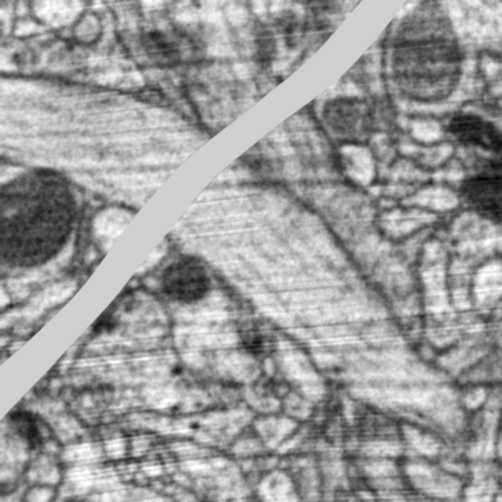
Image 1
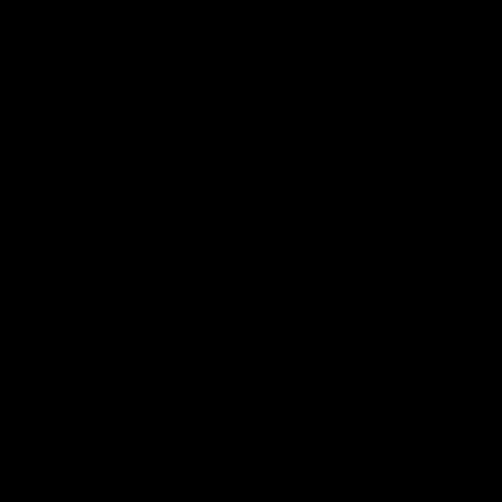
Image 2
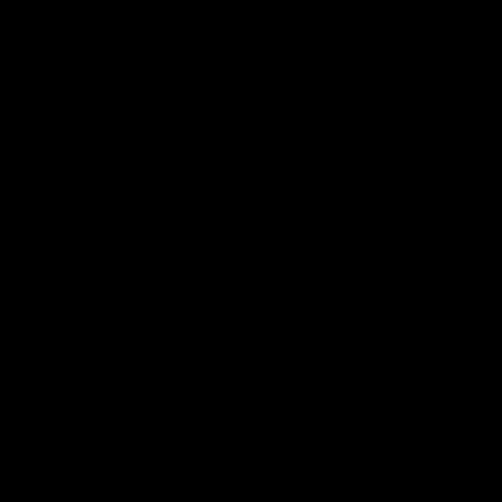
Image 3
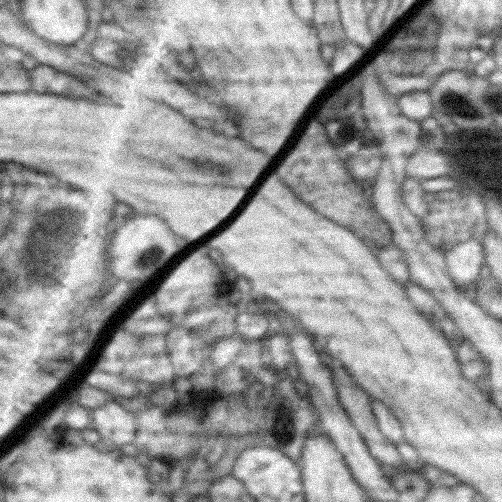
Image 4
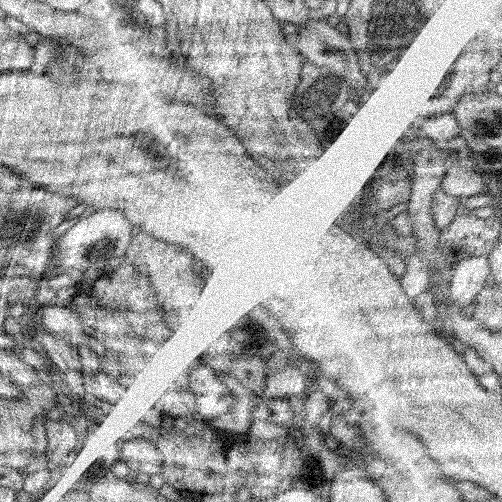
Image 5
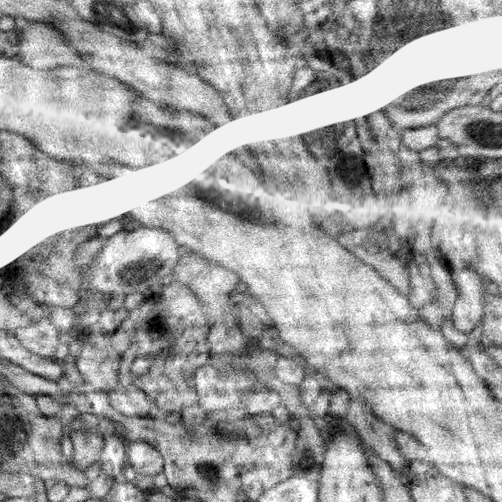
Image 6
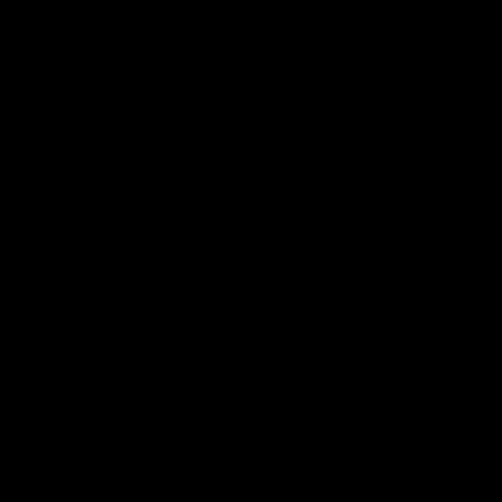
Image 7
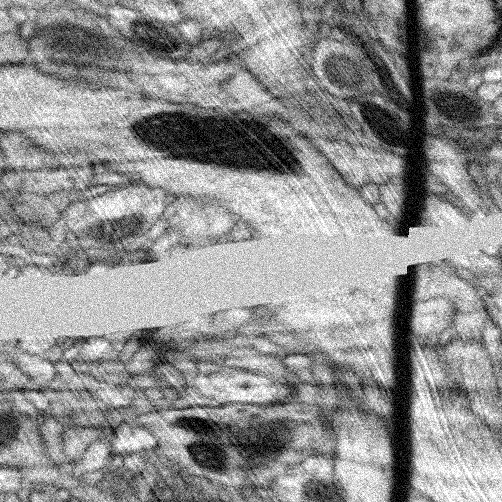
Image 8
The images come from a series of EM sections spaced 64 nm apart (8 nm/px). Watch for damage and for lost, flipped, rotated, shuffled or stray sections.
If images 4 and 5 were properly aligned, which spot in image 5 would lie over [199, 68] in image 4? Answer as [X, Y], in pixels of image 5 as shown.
[166, 42]

